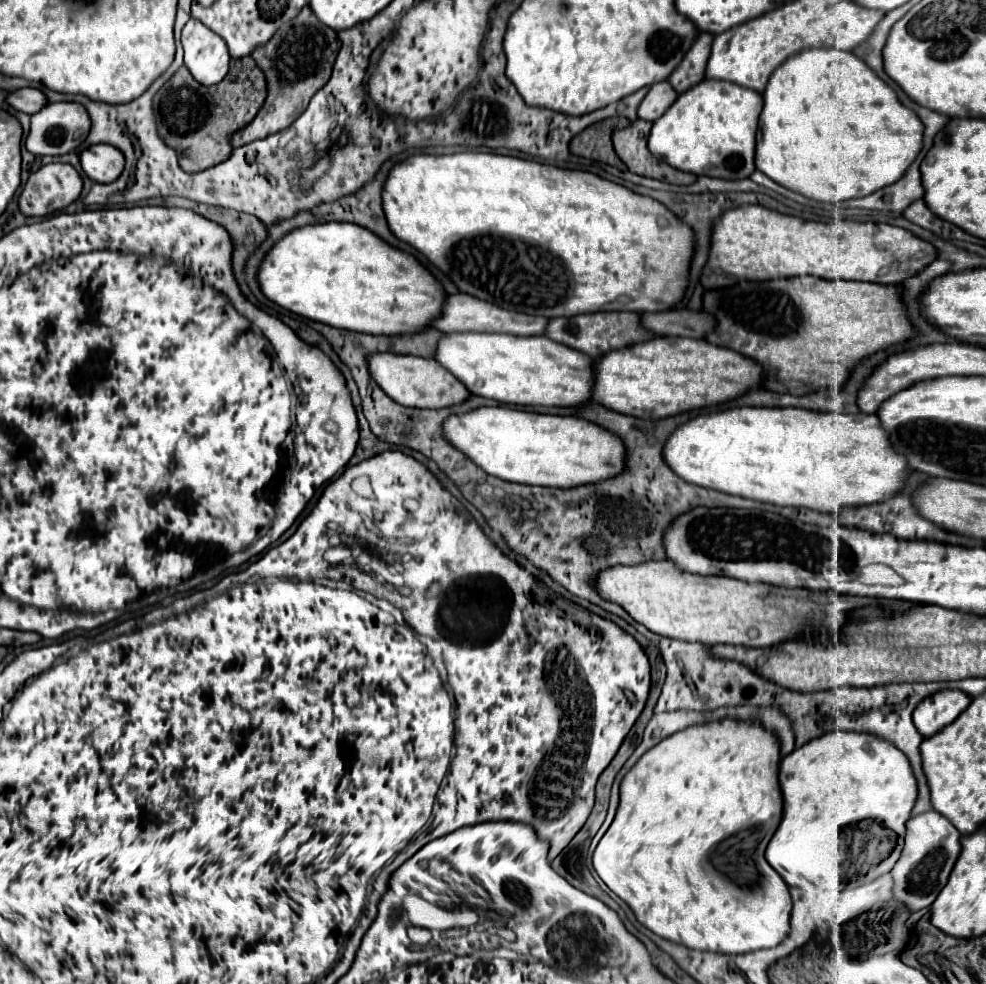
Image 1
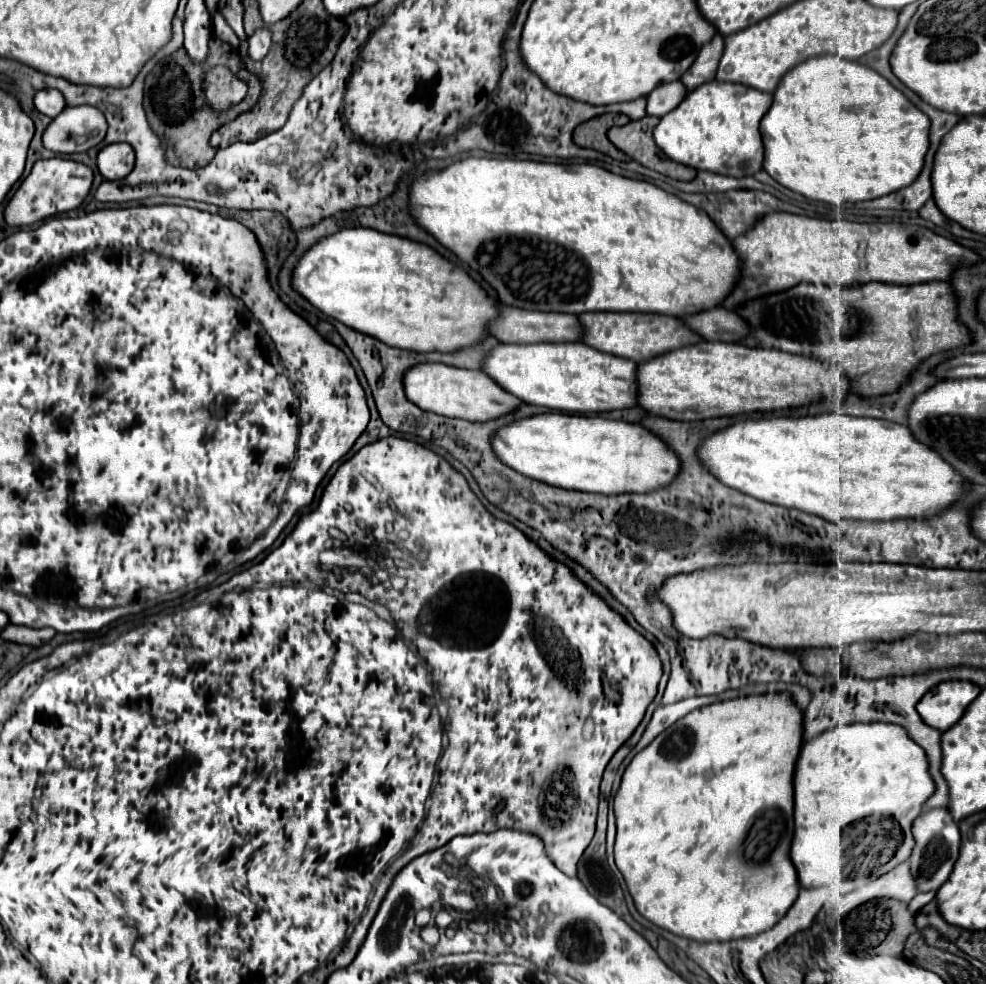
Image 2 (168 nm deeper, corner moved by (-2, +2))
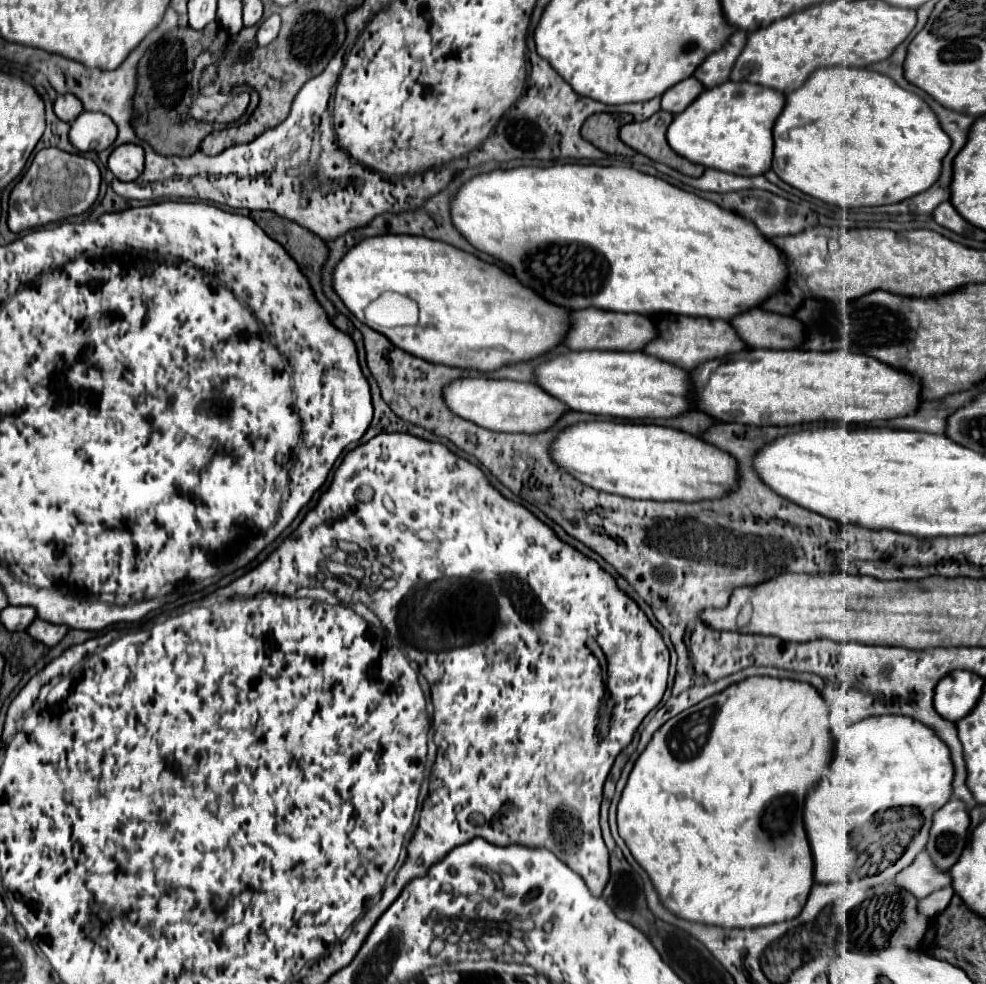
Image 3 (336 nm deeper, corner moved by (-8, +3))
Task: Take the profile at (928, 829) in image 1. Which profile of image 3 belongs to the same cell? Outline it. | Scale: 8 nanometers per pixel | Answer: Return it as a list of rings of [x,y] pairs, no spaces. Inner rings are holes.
[[[953,798],[941,810],[937,810],[933,816],[927,850],[939,868],[949,870],[959,860],[967,840],[967,828],[969,812],[963,800]]]

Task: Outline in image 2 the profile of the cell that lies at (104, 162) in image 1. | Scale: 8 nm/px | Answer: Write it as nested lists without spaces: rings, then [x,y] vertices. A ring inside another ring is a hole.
[[[127,143],[105,145],[97,155],[97,169],[105,179],[123,179],[135,163],[133,147]]]

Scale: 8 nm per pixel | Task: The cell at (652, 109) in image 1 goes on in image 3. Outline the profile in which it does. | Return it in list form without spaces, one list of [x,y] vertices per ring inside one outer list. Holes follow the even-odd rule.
[[[687,78],[679,84],[675,84],[673,88],[669,88],[663,98],[661,98],[661,108],[669,110],[671,114],[679,114],[683,112],[701,92],[705,90],[705,86],[697,80],[697,78]]]

